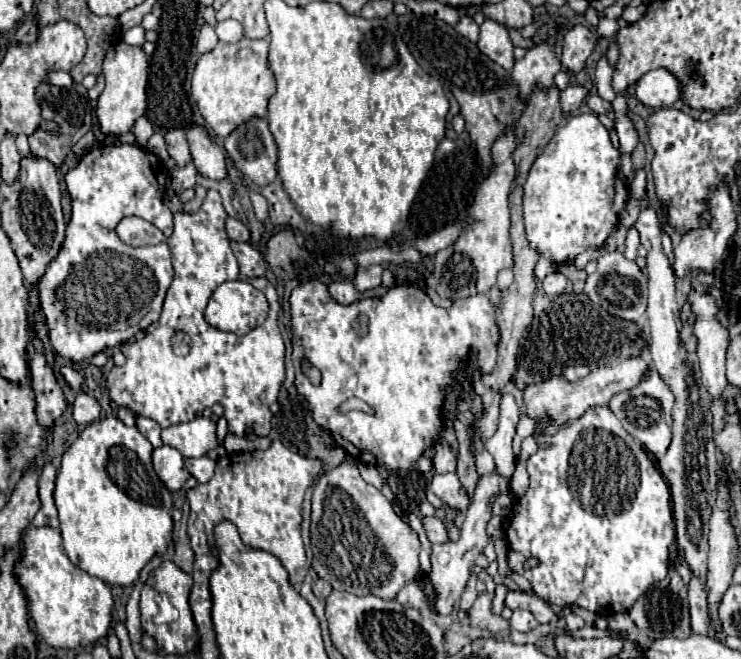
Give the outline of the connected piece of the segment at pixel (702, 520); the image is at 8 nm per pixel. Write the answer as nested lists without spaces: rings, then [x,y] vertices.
[[[644,209],[636,221],[636,229],[640,231],[642,247],[646,247],[646,271],[648,271],[648,321],[650,321],[650,339],[648,349],[652,355],[652,365],[670,385],[676,405],[672,411],[674,417],[674,437],[666,451],[666,455],[658,461],[658,467],[664,479],[670,485],[672,493],[672,513],[676,525],[676,543],[680,551],[684,551],[684,561],[690,565],[694,575],[706,577],[706,561],[708,561],[708,523],[712,515],[712,507],[716,501],[716,485],[718,485],[718,461],[716,449],[712,443],[712,395],[700,381],[700,367],[696,353],[688,353],[680,343],[680,307],[676,301],[674,289],[674,271],[670,259],[662,251],[662,225],[658,213],[654,209]]]

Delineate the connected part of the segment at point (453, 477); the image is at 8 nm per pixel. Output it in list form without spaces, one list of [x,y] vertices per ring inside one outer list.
[[[438,473],[438,475],[434,475],[432,483],[430,483],[430,489],[432,489],[432,493],[444,505],[448,505],[452,509],[466,511],[468,505],[470,505],[468,493],[462,487],[462,483],[460,483],[460,479],[458,479],[456,473]]]

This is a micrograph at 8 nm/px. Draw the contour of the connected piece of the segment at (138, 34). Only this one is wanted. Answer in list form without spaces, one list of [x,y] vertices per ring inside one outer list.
[[[138,25],[134,27],[134,29],[128,29],[124,35],[122,35],[122,39],[126,41],[126,43],[136,43],[136,46],[142,46],[145,43],[145,30],[142,26]]]

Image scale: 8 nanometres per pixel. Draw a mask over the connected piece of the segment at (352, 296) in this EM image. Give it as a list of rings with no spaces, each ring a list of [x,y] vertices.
[[[350,279],[330,283],[330,285],[328,285],[328,293],[332,295],[332,299],[336,299],[336,301],[342,303],[342,305],[354,303],[354,301],[358,299],[358,291],[354,289],[354,285],[352,285]]]

